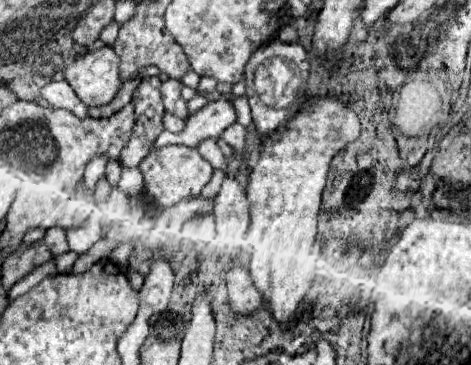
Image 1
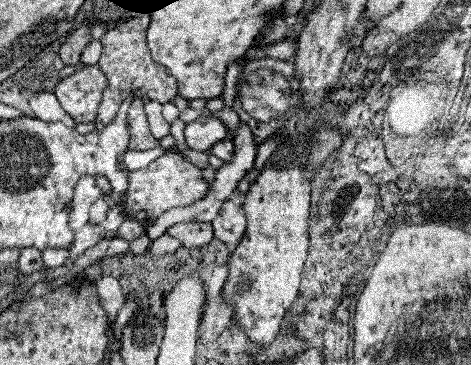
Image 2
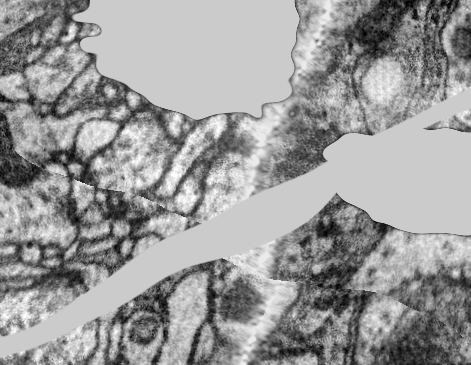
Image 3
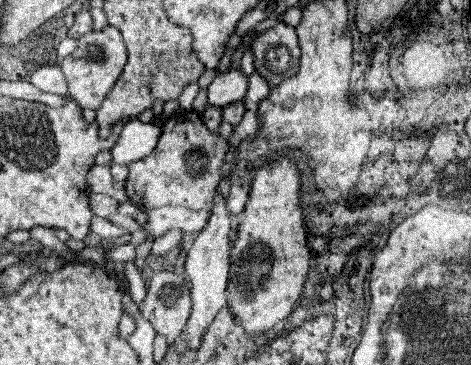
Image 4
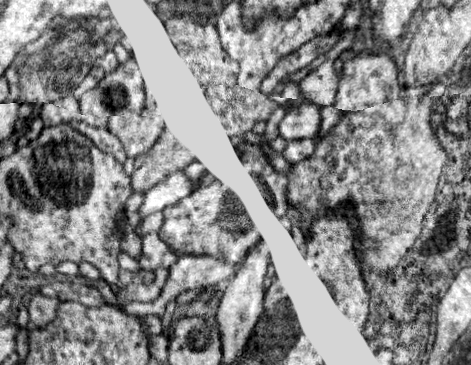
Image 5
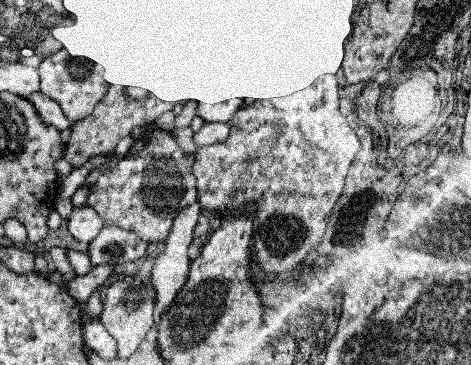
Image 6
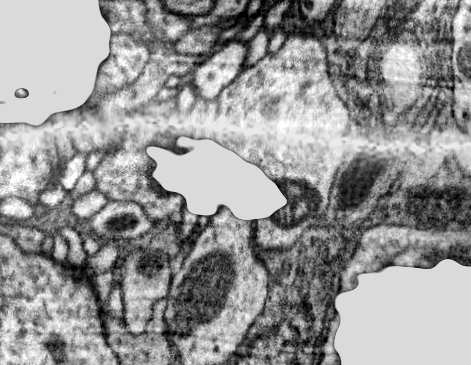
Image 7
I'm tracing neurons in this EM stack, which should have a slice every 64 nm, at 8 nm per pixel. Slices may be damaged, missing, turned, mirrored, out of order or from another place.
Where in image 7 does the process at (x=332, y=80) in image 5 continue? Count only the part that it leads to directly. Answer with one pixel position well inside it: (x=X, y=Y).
(x=278, y=13)

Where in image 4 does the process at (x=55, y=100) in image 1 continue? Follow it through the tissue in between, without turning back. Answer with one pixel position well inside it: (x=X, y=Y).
(x=50, y=79)

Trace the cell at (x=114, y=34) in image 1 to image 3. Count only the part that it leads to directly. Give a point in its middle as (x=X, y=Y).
(x=70, y=33)

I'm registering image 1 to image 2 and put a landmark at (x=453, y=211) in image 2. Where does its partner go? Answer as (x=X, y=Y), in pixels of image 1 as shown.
(x=470, y=211)

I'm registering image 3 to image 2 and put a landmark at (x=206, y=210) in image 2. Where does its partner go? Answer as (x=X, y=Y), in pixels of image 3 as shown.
(x=167, y=186)

